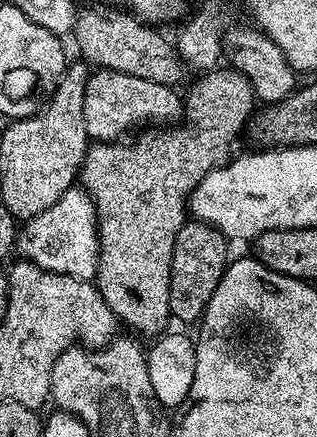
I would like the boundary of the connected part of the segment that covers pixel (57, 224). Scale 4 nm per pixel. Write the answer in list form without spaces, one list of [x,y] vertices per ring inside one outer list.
[[[73,187],[41,215],[31,218],[18,230],[17,249],[22,260],[32,261],[47,273],[76,277],[79,281],[94,282],[99,266],[99,220],[95,217],[95,203],[87,190]]]

